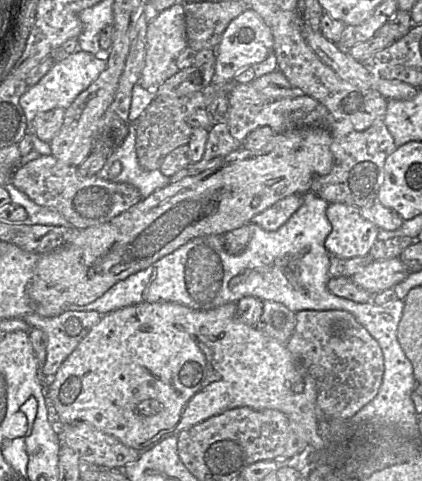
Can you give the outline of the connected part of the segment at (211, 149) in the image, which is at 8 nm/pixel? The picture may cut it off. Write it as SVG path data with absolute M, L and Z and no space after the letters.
M215 121L209 129L205 151L202 159L196 163L190 163L186 168L170 176L171 183L177 183L182 179L212 168L231 152L239 149L242 143L238 142L229 132L225 121Z

